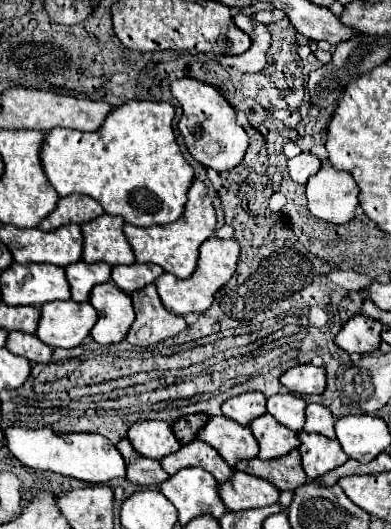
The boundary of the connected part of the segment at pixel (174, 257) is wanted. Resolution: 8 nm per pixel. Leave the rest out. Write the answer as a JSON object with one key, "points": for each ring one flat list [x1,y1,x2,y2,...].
{"points":[[193,180,191,188,187,192,185,210,179,220,165,224,165,226,149,226,149,228,125,224,123,230,125,230,125,236,127,236,133,252,135,252,137,262,153,262,177,278,189,278,197,266,197,256,199,256,197,250,203,240,213,236,215,224,217,224,215,208,211,204,207,188,201,180]]}

